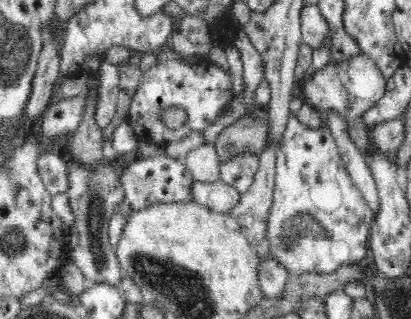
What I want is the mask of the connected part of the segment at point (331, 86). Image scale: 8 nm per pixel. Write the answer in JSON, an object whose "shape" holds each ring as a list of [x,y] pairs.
{"shape":[[[360,53],[351,59],[342,64],[329,62],[320,72],[314,72],[308,78],[304,78],[298,91],[302,93],[304,101],[312,104],[316,111],[337,110],[338,114],[352,124],[384,96],[387,81],[376,62],[366,53]]]}

